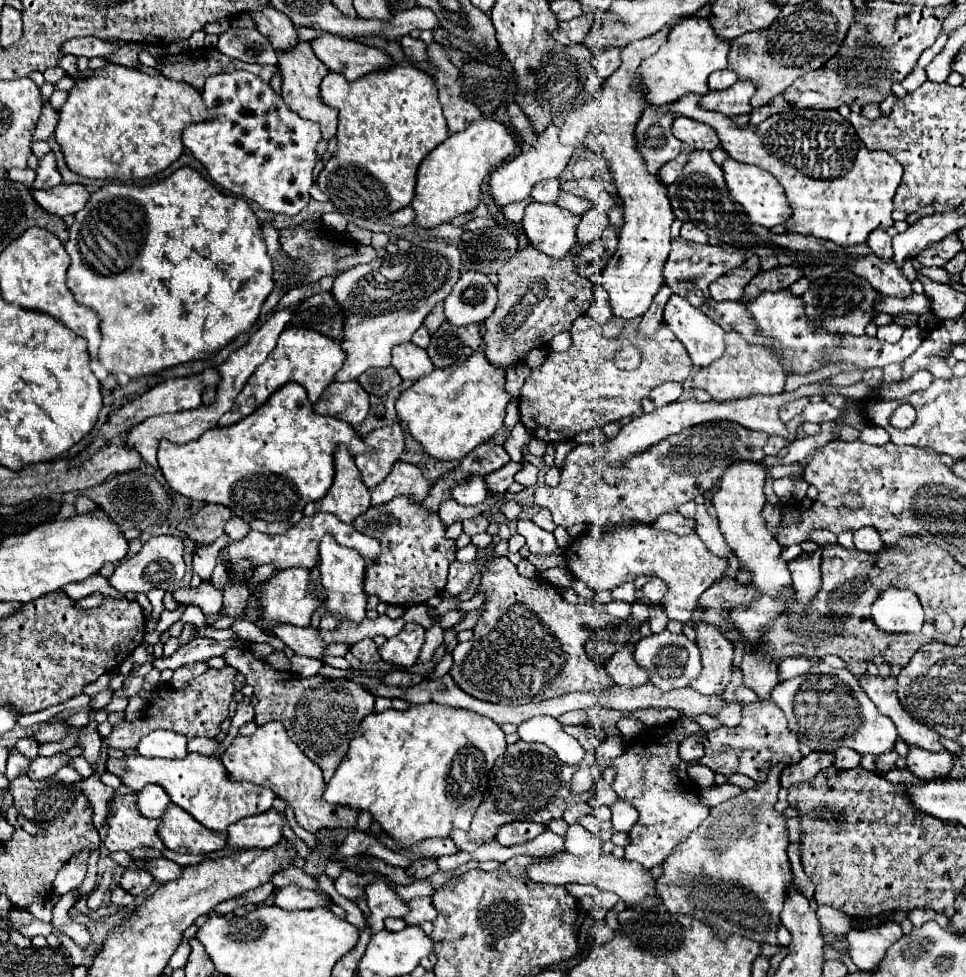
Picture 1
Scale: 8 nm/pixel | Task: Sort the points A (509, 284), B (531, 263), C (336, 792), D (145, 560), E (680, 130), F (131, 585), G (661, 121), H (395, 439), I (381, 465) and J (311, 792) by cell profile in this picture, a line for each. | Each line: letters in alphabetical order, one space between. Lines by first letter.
A B
C
D F
E
G
H I
J

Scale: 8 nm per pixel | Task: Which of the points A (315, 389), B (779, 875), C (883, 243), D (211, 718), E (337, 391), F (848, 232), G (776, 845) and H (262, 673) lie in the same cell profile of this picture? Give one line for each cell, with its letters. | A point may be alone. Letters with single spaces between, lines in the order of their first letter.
A
B G
C
D
E
F
H

